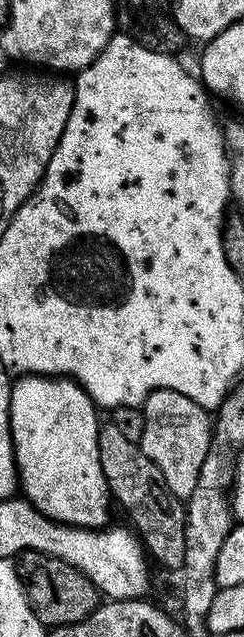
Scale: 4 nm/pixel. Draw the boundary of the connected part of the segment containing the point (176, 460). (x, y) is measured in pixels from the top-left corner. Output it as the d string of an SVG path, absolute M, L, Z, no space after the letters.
M171 389L153 391L143 404L145 424L141 448L159 469L167 489L182 501L188 500L189 494L199 481L199 473L203 469L203 461L209 452L213 440L213 423L206 408L201 407L191 397L183 397L183 393L175 393Z

